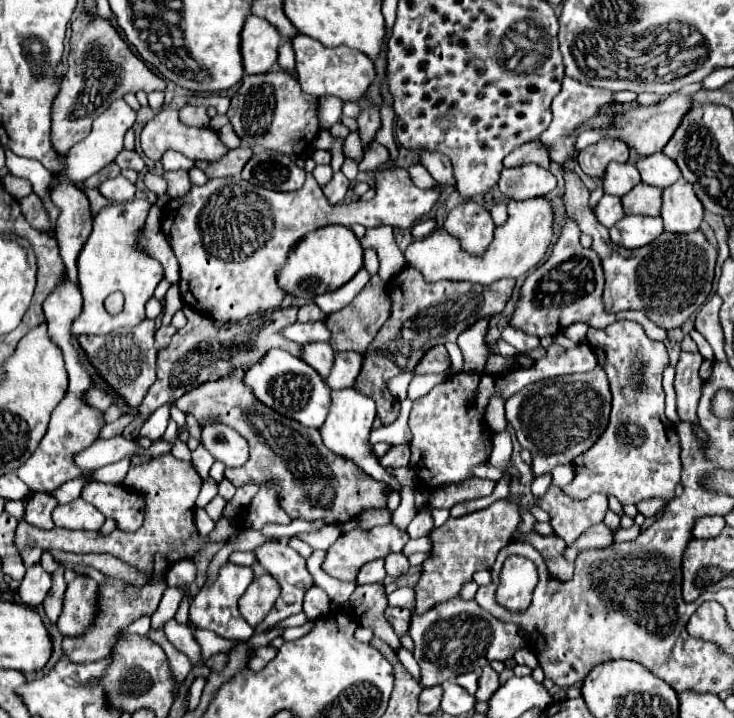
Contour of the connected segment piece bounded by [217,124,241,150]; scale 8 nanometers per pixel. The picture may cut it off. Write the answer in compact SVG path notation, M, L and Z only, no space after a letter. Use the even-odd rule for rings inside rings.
M225 124L217 134L219 134L219 140L221 140L229 150L231 150L231 148L237 148L237 146L241 144L241 140L239 140L237 134L233 132L233 126L231 126L231 124Z

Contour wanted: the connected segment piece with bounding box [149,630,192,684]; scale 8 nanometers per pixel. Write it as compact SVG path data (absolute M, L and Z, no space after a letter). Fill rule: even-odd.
M163 630L149 632L149 638L153 638L153 640L155 640L163 650L165 650L165 654L167 654L167 658L169 658L169 662L171 662L171 670L173 670L175 678L179 680L179 684L183 684L183 680L187 678L187 674L192 670L189 658L187 658L183 652L179 652L179 650L177 650L177 648L175 648L167 638L165 638Z

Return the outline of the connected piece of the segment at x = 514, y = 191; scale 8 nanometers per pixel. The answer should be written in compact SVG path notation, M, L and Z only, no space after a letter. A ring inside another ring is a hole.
M537 164L505 168L499 178L501 194L517 202L545 196L555 188L555 184L557 184L555 176Z

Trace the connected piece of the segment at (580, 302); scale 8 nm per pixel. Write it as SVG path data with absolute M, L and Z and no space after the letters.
M567 220L557 244L553 246L551 256L545 260L543 266L535 268L533 272L529 272L523 288L521 288L521 298L517 302L517 310L511 318L511 326L521 328L527 334L535 334L535 336L545 336L545 334L559 334L563 332L569 324L575 322L589 322L593 328L605 328L615 320L635 320L639 322L647 336L653 340L665 340L667 332L661 330L657 324L653 324L645 312L633 312L633 310L625 310L616 314L605 312L603 308L603 266L601 260L597 256L595 250L587 250L579 244L579 228L575 224L575 220Z

